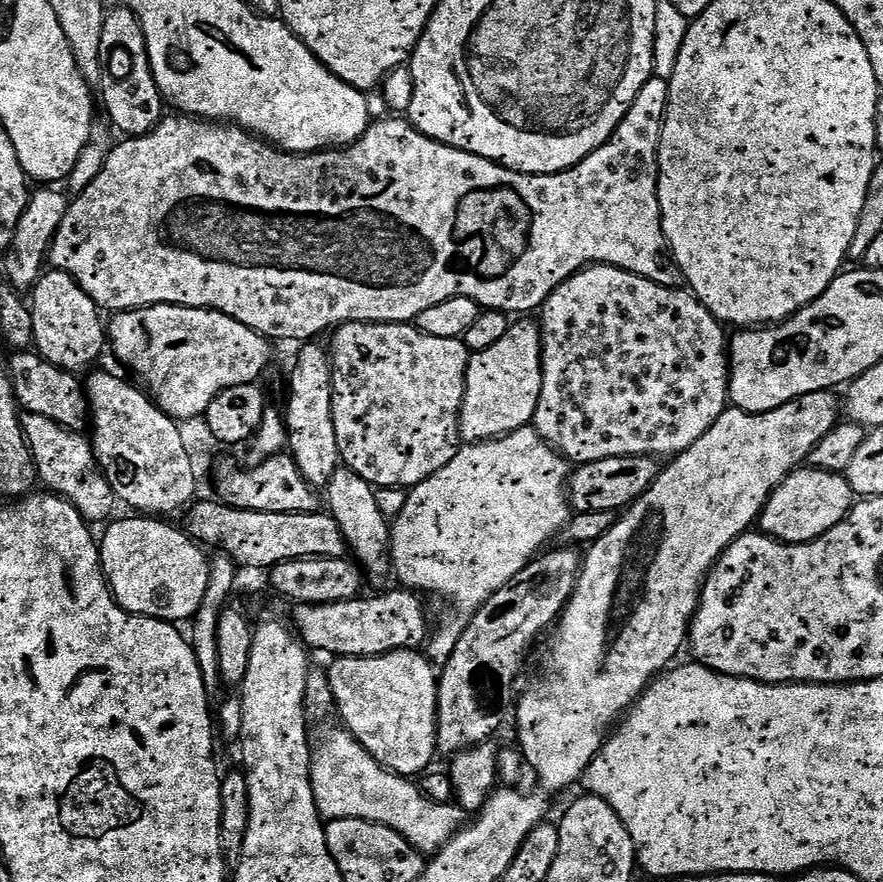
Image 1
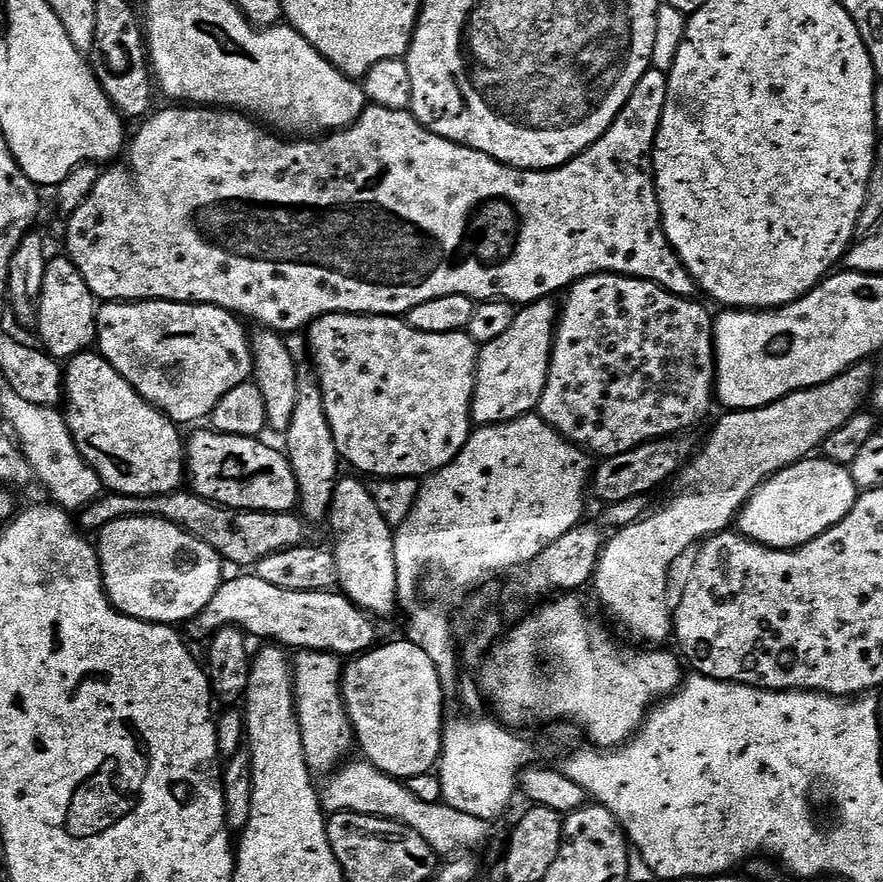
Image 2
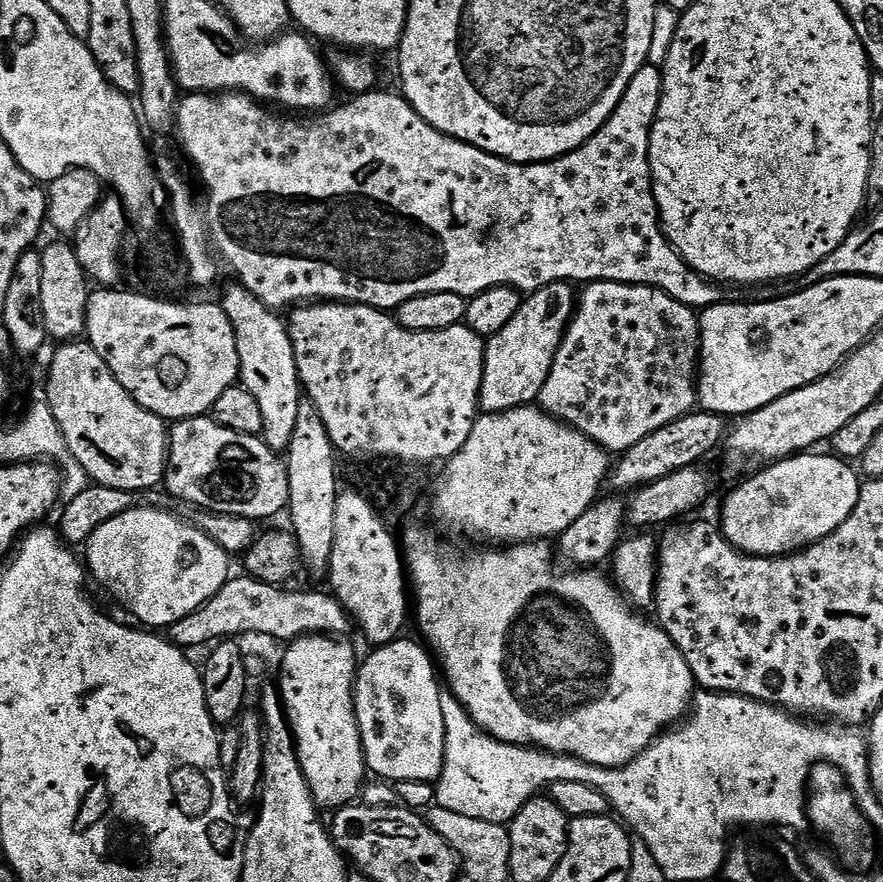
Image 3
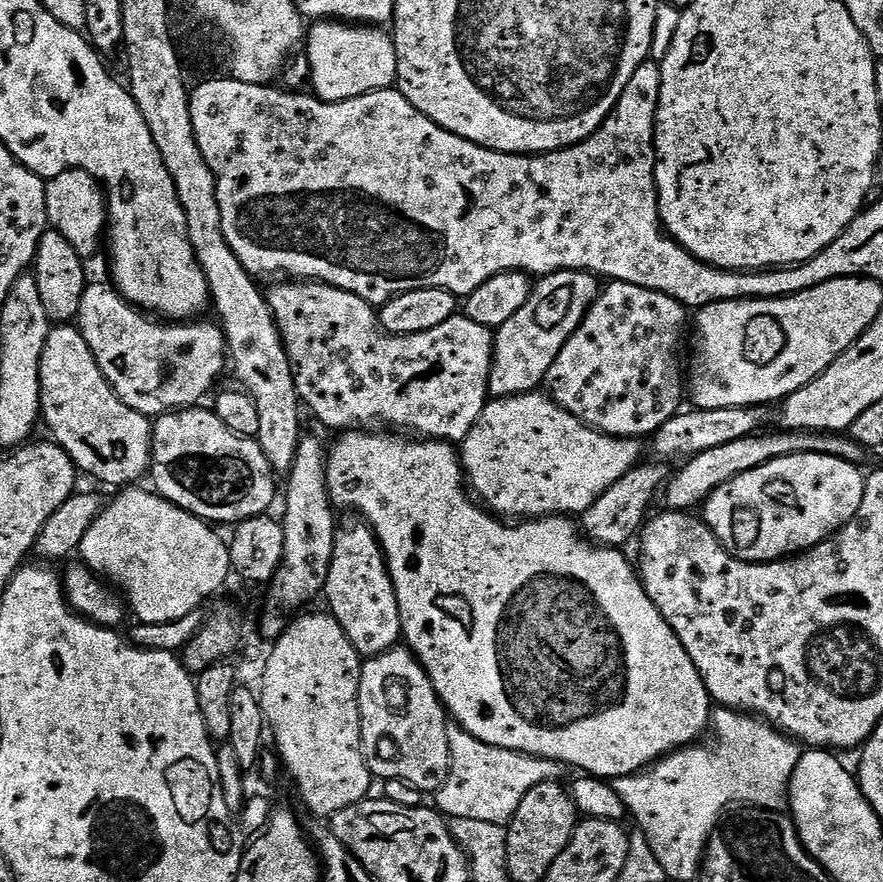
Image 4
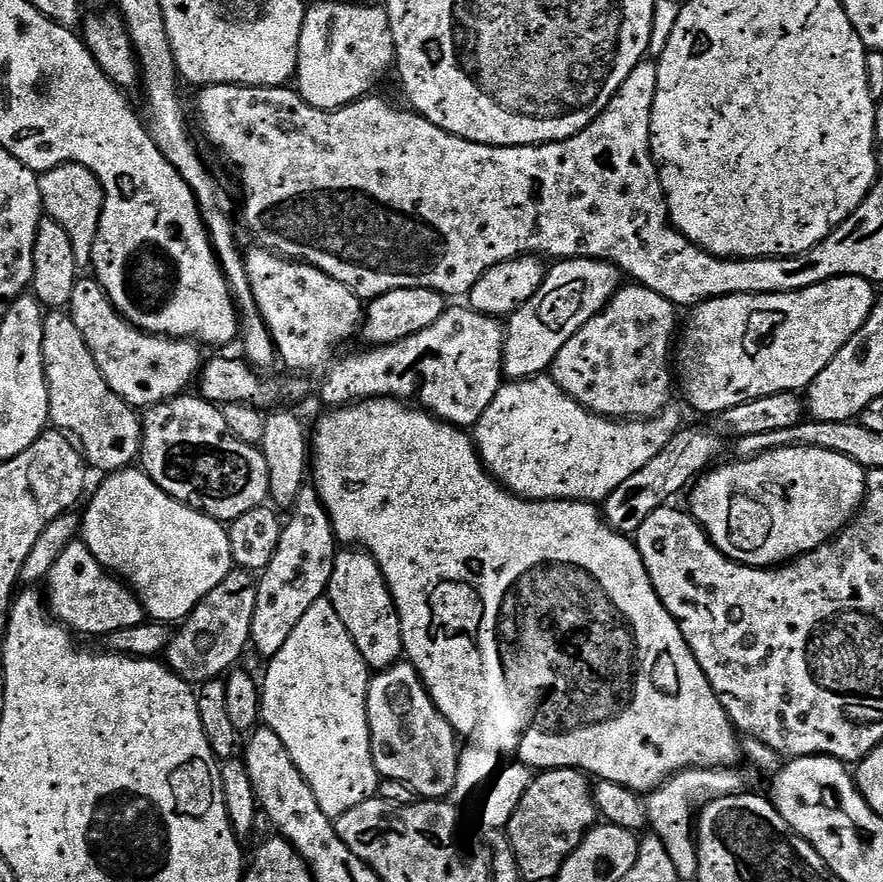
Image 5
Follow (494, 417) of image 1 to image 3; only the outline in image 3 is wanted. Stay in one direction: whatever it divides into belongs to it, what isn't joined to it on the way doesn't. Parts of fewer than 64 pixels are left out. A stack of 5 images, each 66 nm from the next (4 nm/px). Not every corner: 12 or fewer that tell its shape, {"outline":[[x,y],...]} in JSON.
{"outline":[[565,282],[487,337],[484,412],[539,401],[576,311]]}

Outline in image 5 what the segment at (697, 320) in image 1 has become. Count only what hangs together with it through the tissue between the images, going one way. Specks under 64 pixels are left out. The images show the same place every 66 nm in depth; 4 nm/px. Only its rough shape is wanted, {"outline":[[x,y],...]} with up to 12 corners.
{"outline":[[621,287],[552,380],[609,420],[669,407],[677,305]]}

